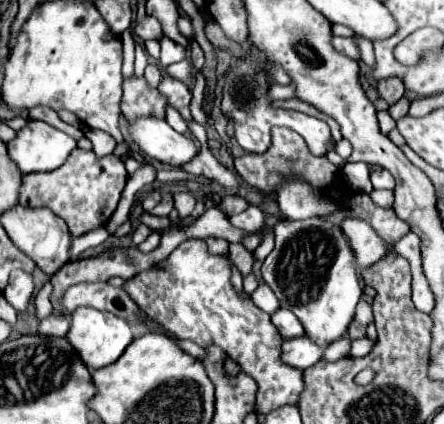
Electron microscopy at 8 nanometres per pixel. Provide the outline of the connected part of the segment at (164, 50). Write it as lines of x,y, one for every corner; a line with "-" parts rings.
167,36
161,40
161,60
159,62
163,68
167,68
169,64
175,64
175,62
181,62
185,58
187,58
187,50
181,44
169,40

